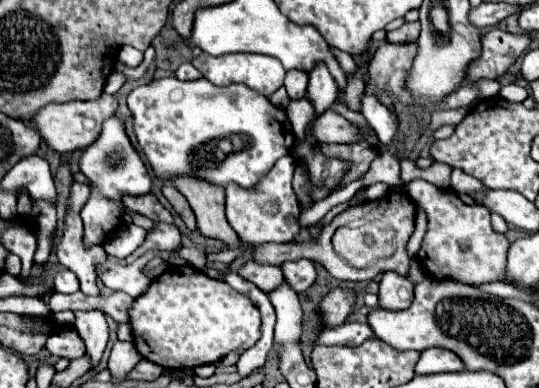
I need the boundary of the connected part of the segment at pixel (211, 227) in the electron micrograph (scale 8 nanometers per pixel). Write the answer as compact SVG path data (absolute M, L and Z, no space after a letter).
M178 176L172 184L188 198L198 222L198 230L208 238L218 238L228 246L238 244L238 236L224 214L224 188L196 180L196 176Z

